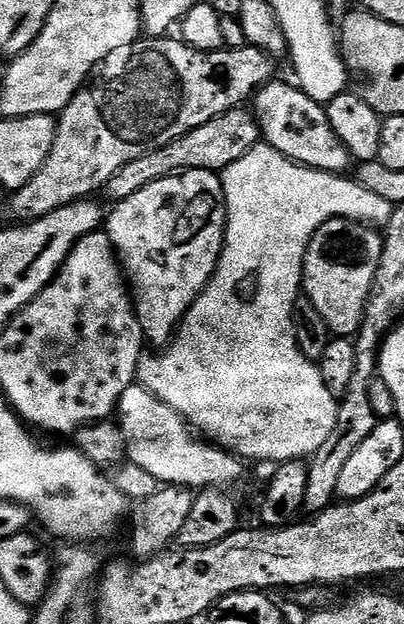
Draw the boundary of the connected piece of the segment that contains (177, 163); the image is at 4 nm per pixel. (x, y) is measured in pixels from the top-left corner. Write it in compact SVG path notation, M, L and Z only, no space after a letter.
M244 106L231 108L226 114L210 118L210 122L182 134L182 138L174 138L174 142L142 158L134 158L134 162L126 162L126 166L122 166L122 170L118 170L114 178L110 178L110 182L104 185L103 195L108 195L112 202L119 202L130 198L130 194L138 194L138 190L150 186L150 182L158 182L162 178L181 172L206 170L217 174L223 173L225 168L238 162L238 158L242 158L251 148L261 143L260 123L257 122L255 115L246 109Z

